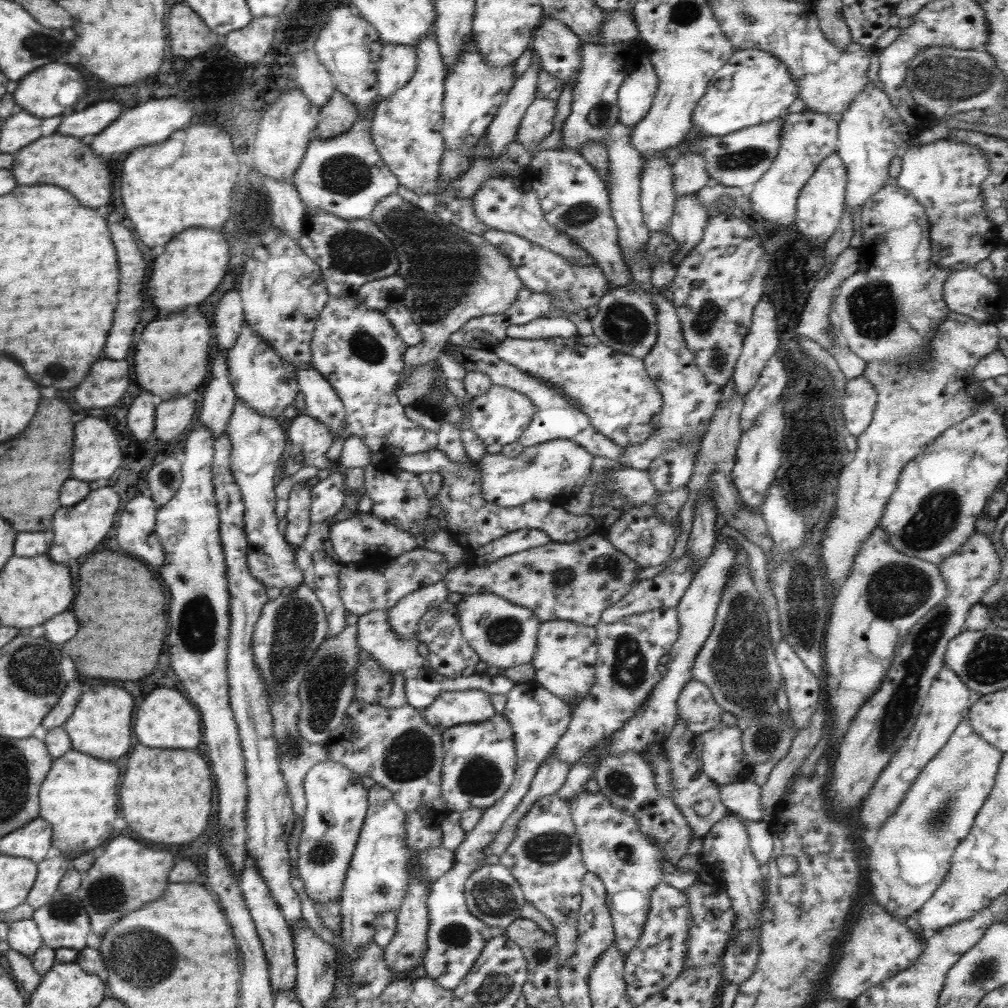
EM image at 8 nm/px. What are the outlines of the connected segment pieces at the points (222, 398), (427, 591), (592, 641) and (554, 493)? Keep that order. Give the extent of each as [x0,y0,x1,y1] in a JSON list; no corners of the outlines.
[[198,351,237,439],[388,581,449,638],[531,620,599,703],[476,439,594,508]]

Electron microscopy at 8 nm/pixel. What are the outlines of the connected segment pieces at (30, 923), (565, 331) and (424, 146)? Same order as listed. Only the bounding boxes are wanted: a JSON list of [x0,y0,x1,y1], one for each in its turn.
[[7,919,44,958],[507,316,577,340],[371,30,445,194]]

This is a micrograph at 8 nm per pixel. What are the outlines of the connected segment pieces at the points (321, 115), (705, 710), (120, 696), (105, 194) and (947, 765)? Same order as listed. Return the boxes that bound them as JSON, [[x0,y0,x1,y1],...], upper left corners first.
[[316,91,357,138],[677,679,723,735],[62,686,134,760],[11,134,112,208],[864,715,1002,918]]

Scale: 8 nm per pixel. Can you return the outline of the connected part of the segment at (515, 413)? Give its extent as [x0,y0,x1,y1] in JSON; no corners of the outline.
[470,385,534,445]

